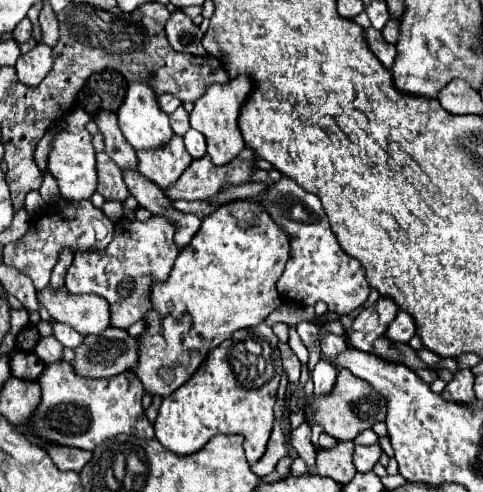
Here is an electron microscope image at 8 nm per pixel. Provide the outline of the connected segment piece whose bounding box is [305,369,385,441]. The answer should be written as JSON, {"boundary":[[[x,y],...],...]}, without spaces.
{"boundary":[[[347,369],[339,371],[337,383],[331,393],[309,397],[309,405],[313,409],[313,415],[305,415],[305,419],[309,423],[319,423],[323,431],[337,441],[353,441],[363,429],[371,429],[373,423],[385,421],[385,401],[381,399],[381,395],[377,395],[377,391],[369,387],[369,383],[351,375],[351,371]]]}

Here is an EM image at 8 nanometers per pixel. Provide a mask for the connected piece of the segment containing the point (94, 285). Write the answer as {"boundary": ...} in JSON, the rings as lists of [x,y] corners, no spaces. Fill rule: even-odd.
{"boundary":[[[153,215],[149,221],[121,219],[118,222],[127,222],[127,230],[121,229],[126,226],[124,223],[117,223],[113,243],[109,243],[105,251],[75,255],[71,267],[67,269],[65,287],[71,293],[95,293],[105,297],[111,305],[113,327],[127,329],[153,311],[151,287],[153,283],[165,283],[179,251],[173,243],[175,227],[161,215]]]}

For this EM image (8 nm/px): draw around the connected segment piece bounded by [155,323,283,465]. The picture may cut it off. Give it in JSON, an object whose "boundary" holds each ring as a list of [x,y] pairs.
{"boundary":[[[261,323],[259,327],[233,333],[231,339],[213,349],[197,373],[163,399],[155,419],[155,437],[161,445],[173,453],[189,455],[201,451],[217,433],[243,435],[247,463],[255,465],[267,449],[273,427],[273,405],[283,375],[277,343],[271,327]]]}

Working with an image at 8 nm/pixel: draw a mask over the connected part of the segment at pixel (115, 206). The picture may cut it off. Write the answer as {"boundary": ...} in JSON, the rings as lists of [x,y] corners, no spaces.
{"boundary":[[[107,201],[101,211],[111,219],[111,221],[117,221],[121,215],[123,215],[123,205],[119,201]]]}

